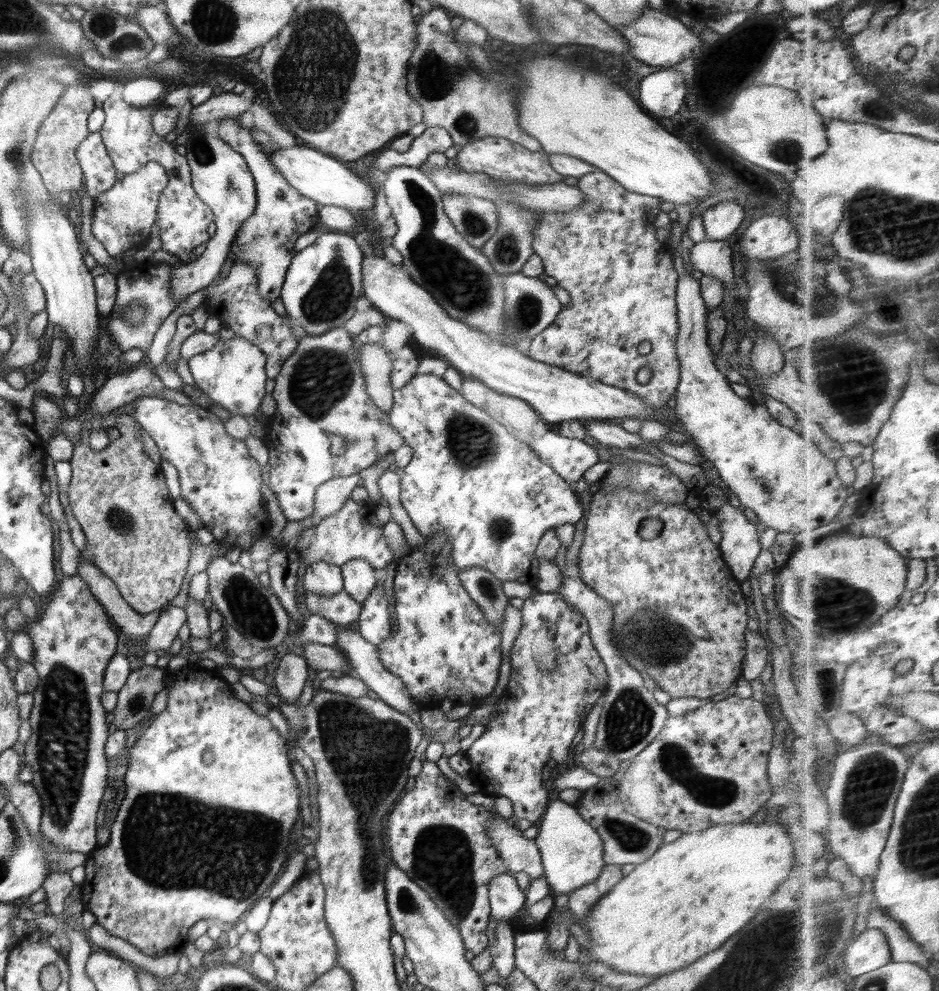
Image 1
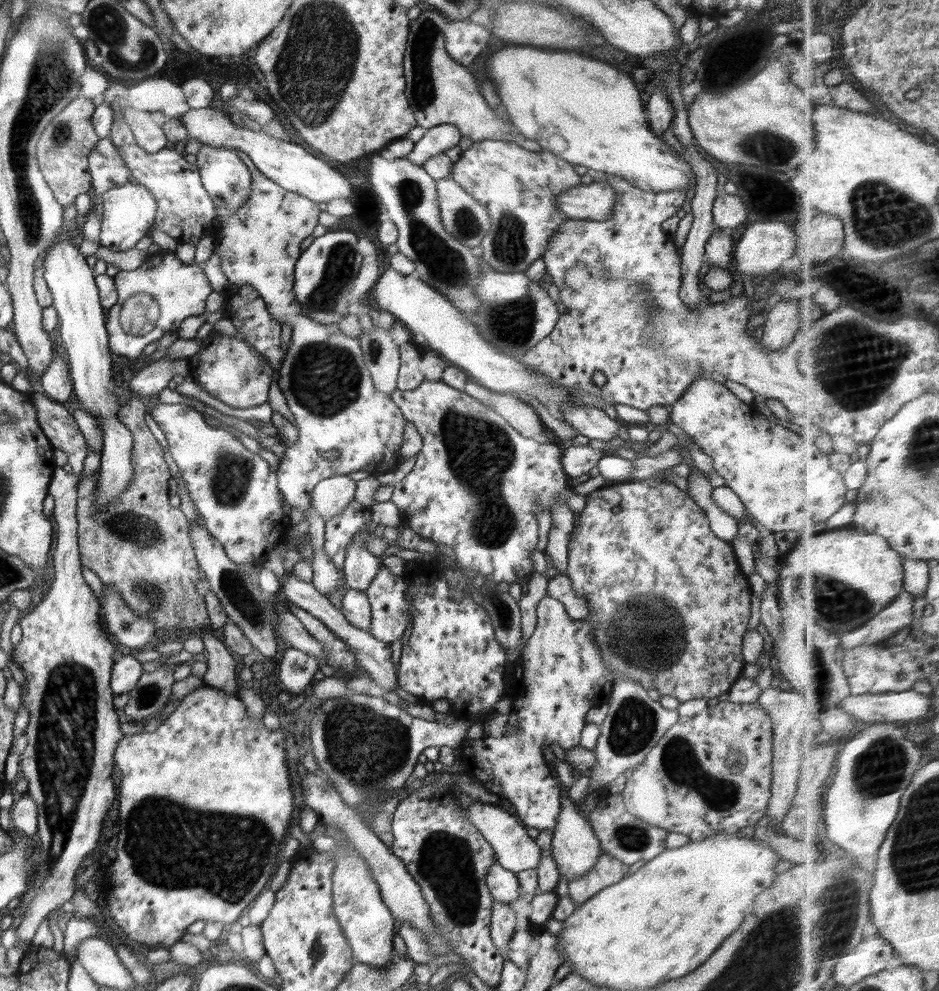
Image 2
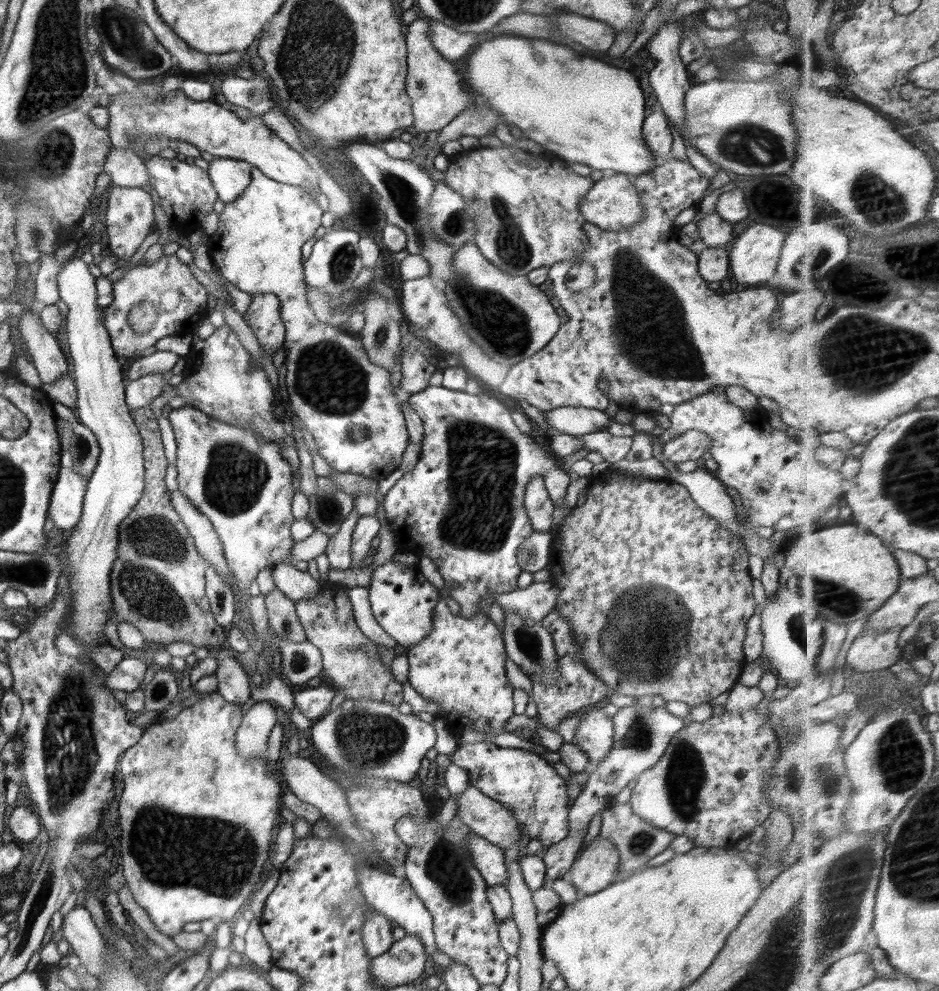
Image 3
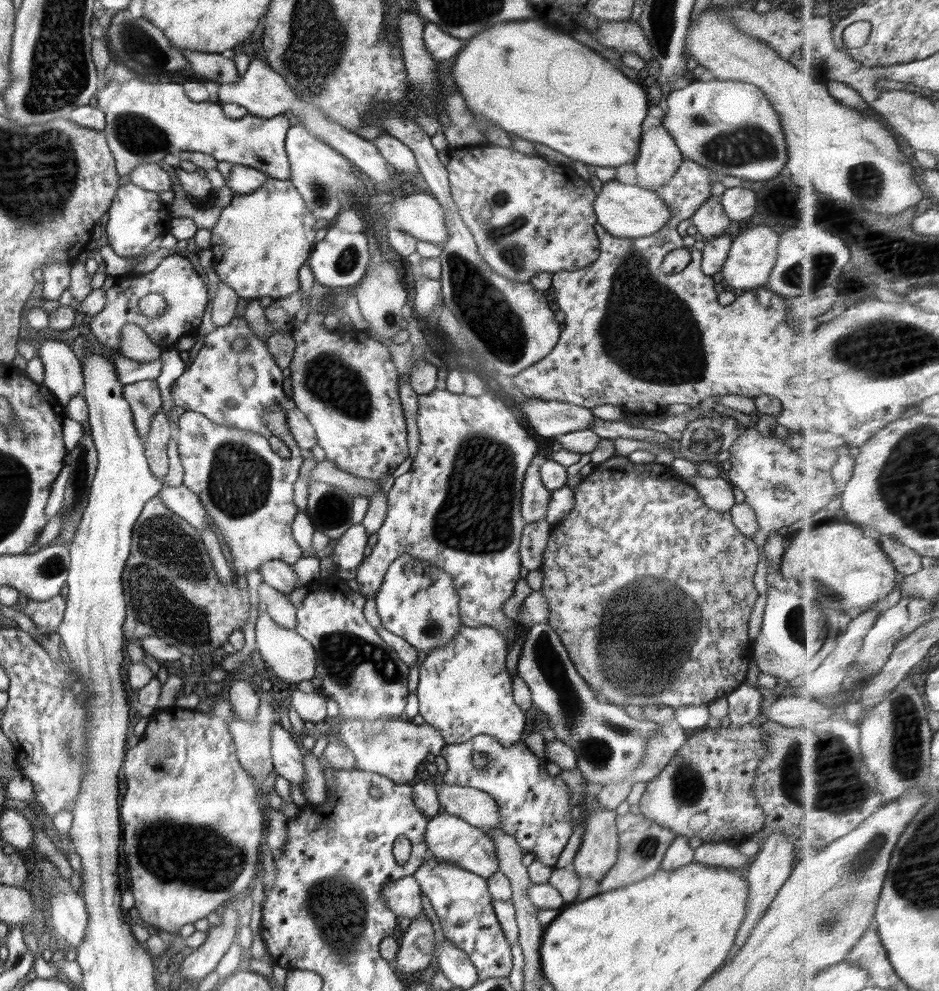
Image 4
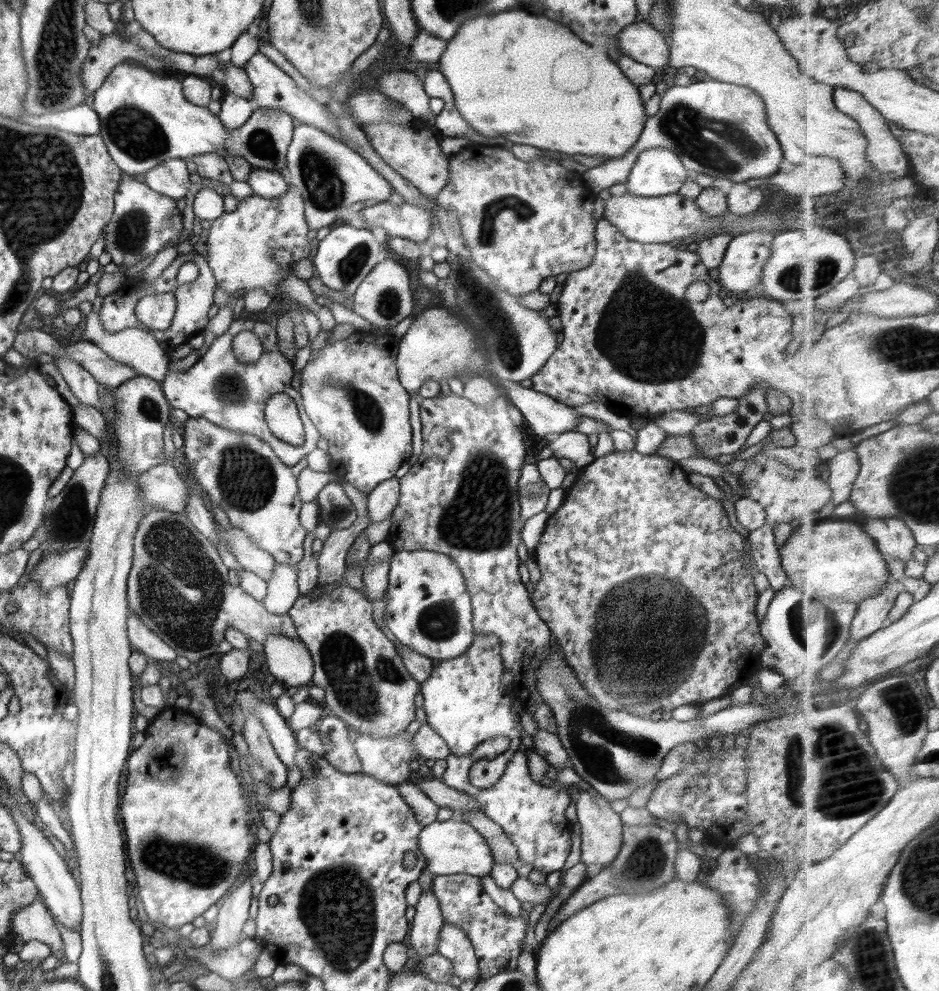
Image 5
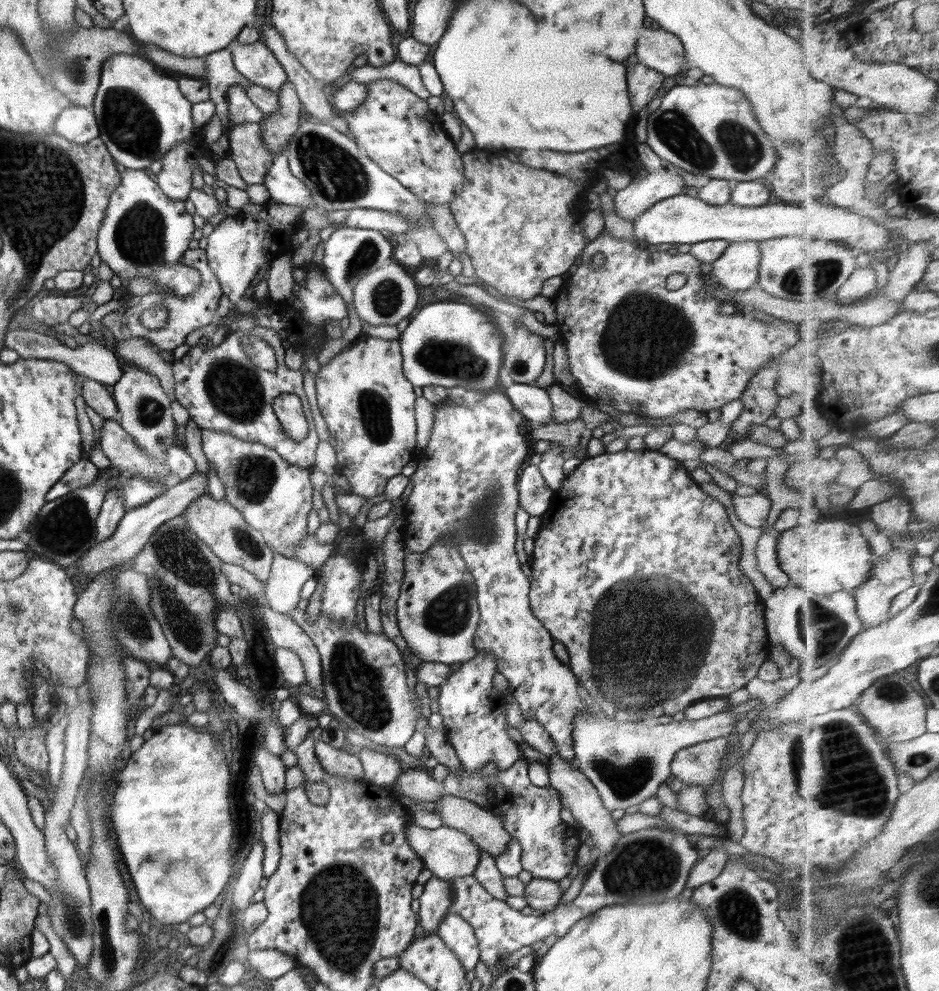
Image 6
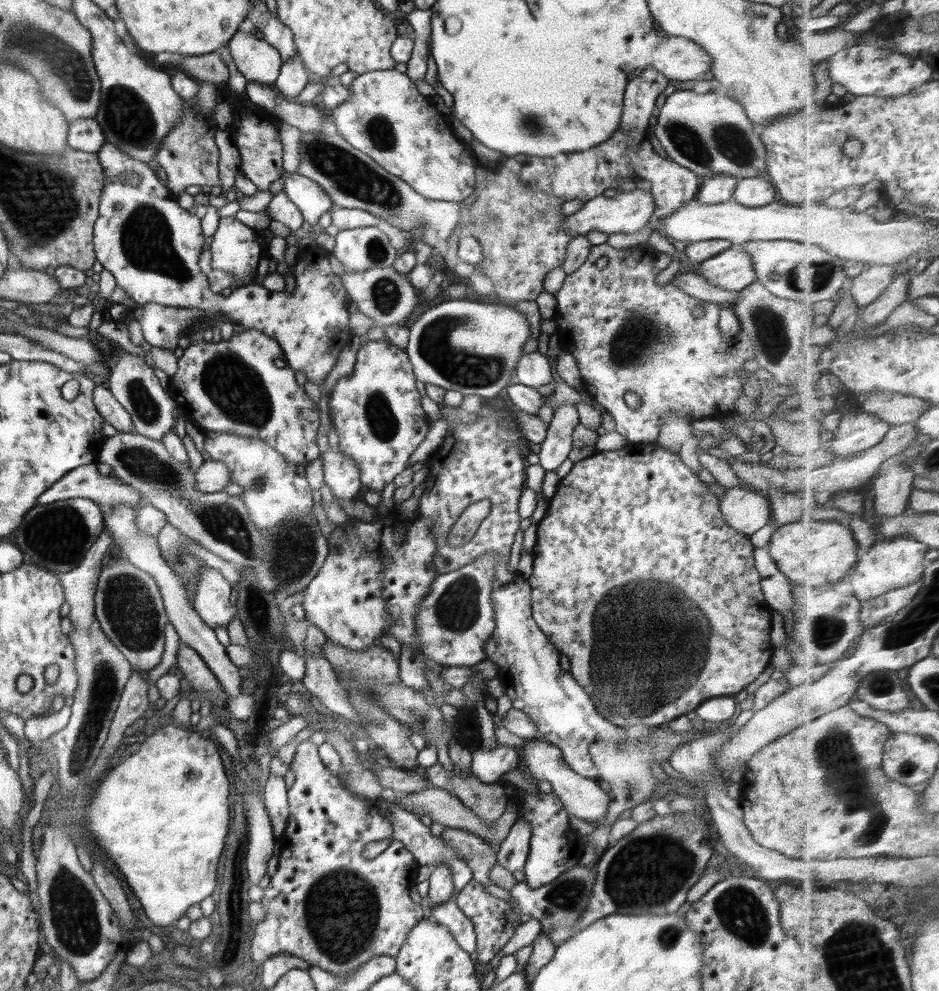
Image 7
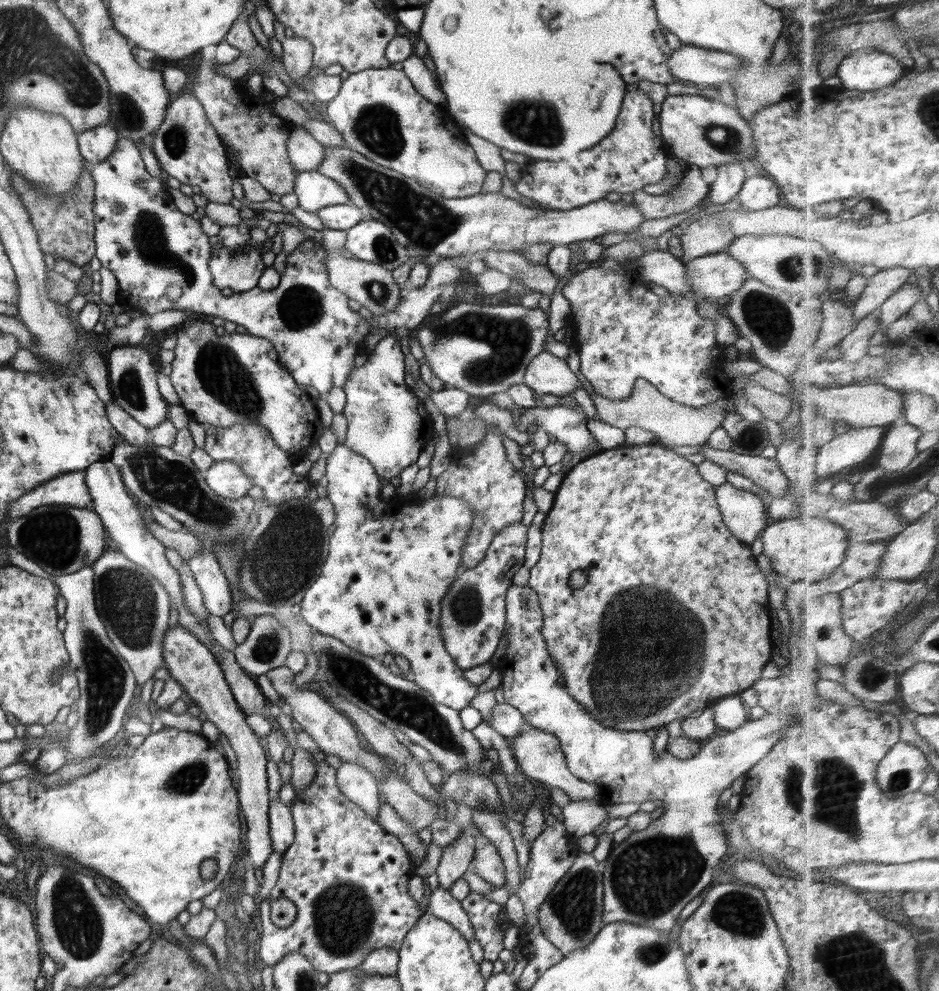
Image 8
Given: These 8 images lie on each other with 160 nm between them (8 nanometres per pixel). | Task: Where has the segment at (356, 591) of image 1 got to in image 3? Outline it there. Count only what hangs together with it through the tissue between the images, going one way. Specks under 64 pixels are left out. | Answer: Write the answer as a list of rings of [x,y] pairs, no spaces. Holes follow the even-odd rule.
[[[362,516],[357,520],[356,529],[351,539],[351,568],[357,572],[364,562],[368,551],[372,549],[371,542],[380,531],[380,521],[376,516]]]

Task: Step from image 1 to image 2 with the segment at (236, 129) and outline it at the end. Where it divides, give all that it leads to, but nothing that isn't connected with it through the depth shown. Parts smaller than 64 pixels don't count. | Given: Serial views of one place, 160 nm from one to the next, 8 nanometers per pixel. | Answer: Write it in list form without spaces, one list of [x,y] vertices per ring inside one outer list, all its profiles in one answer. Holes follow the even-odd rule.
[[[241,150],[234,151],[249,168],[252,179],[251,193],[243,206],[236,209],[233,215],[221,223],[220,232],[214,238],[213,244],[220,255],[220,269],[229,284],[252,286],[266,303],[272,318],[275,318],[281,325],[287,322],[292,327],[291,342],[284,362],[281,364],[280,377],[277,382],[287,400],[290,412],[294,415],[294,422],[296,422],[300,437],[292,447],[285,447],[284,456],[280,458],[276,471],[276,478],[278,478],[278,489],[285,502],[306,516],[312,506],[312,492],[320,480],[332,476],[348,475],[356,471],[370,472],[371,476],[377,477],[385,472],[397,470],[397,466],[404,460],[401,446],[407,420],[390,395],[380,392],[374,386],[370,371],[364,362],[359,340],[346,336],[337,323],[321,325],[319,322],[314,322],[303,313],[296,300],[295,264],[303,251],[301,242],[308,238],[312,230],[318,226],[321,211],[318,203],[312,202],[304,195],[278,186],[257,169],[247,154]],[[330,444],[346,444],[350,446],[352,454],[340,454],[340,458],[330,458],[330,452],[332,452]]]

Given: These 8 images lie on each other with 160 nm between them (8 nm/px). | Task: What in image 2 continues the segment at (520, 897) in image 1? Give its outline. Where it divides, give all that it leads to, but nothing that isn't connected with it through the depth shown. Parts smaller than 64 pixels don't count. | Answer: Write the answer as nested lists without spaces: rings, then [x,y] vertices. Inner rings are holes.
[[[498,861],[485,874],[487,887],[494,899],[510,904],[520,895],[521,886],[516,872],[506,870]]]

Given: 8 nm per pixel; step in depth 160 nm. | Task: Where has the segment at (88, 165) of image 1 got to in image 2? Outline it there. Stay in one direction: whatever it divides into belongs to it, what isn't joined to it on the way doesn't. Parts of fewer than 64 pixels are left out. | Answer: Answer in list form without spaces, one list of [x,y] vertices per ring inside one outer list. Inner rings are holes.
[[[110,137],[102,138],[88,155],[92,188],[97,198],[93,210],[102,219],[102,195],[112,187],[122,186],[130,180],[130,171]]]

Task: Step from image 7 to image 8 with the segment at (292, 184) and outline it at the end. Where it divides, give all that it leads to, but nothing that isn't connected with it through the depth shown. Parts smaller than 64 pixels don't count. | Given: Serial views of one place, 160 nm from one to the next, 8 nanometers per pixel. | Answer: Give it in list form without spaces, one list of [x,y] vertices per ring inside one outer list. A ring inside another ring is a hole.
[[[318,171],[298,172],[293,191],[299,200],[299,207],[308,212],[337,204],[351,204],[351,198],[344,188]]]

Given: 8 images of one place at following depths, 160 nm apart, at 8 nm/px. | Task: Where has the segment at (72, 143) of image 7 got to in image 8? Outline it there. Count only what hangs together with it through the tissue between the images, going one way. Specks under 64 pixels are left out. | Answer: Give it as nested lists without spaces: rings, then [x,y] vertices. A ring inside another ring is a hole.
[[[107,124],[84,130],[78,135],[76,142],[84,160],[93,165],[104,162],[113,153],[118,140],[116,130]]]

